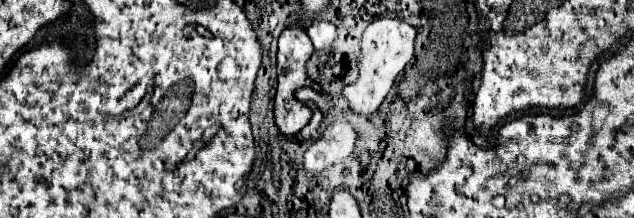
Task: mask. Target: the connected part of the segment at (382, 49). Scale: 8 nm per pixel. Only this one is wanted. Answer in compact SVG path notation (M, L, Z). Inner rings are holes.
M386 16L377 17L365 29L362 35L359 78L353 85L343 89L343 99L347 101L347 109L357 115L371 115L379 109L385 101L387 93L391 91L397 75L405 69L405 65L413 57L413 43L415 43L415 29L398 18Z

